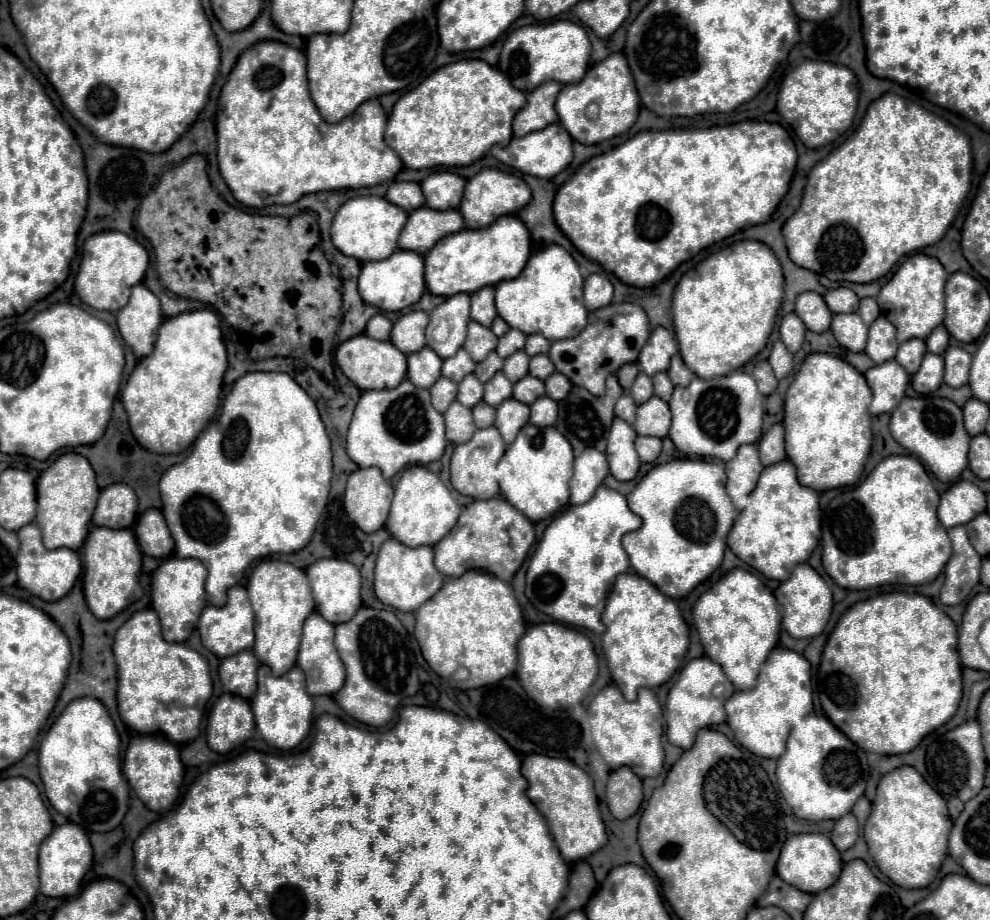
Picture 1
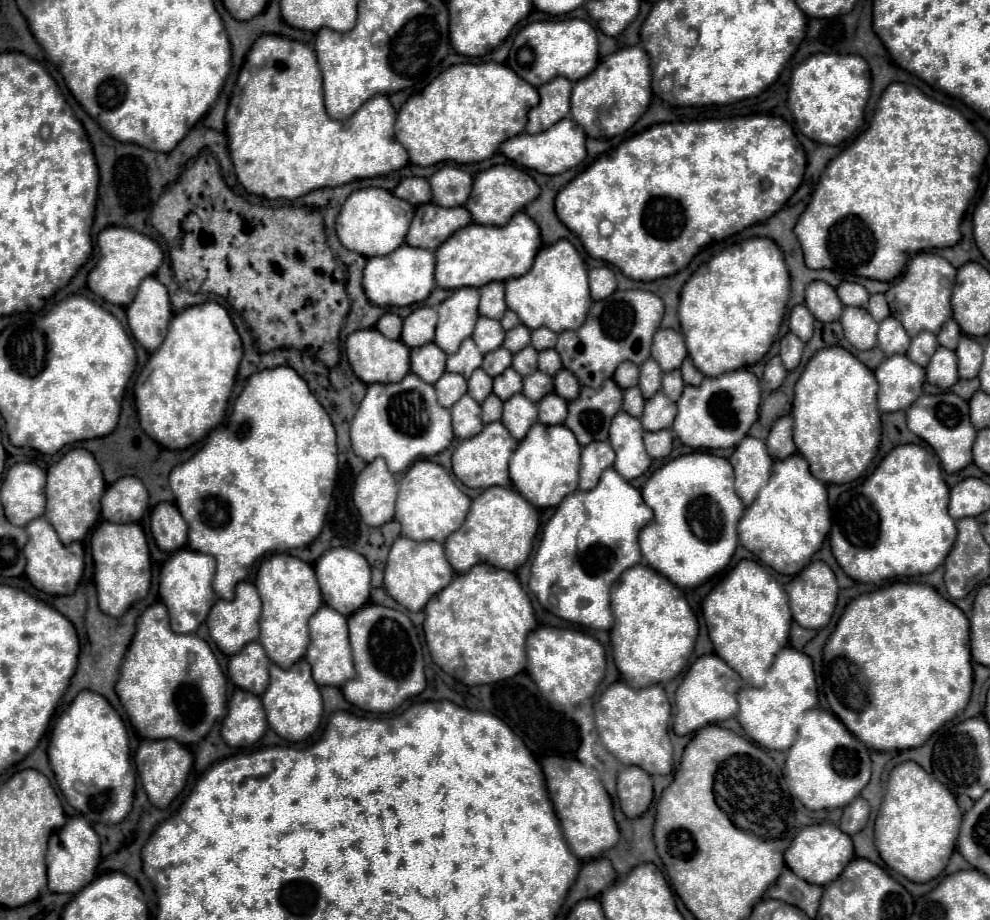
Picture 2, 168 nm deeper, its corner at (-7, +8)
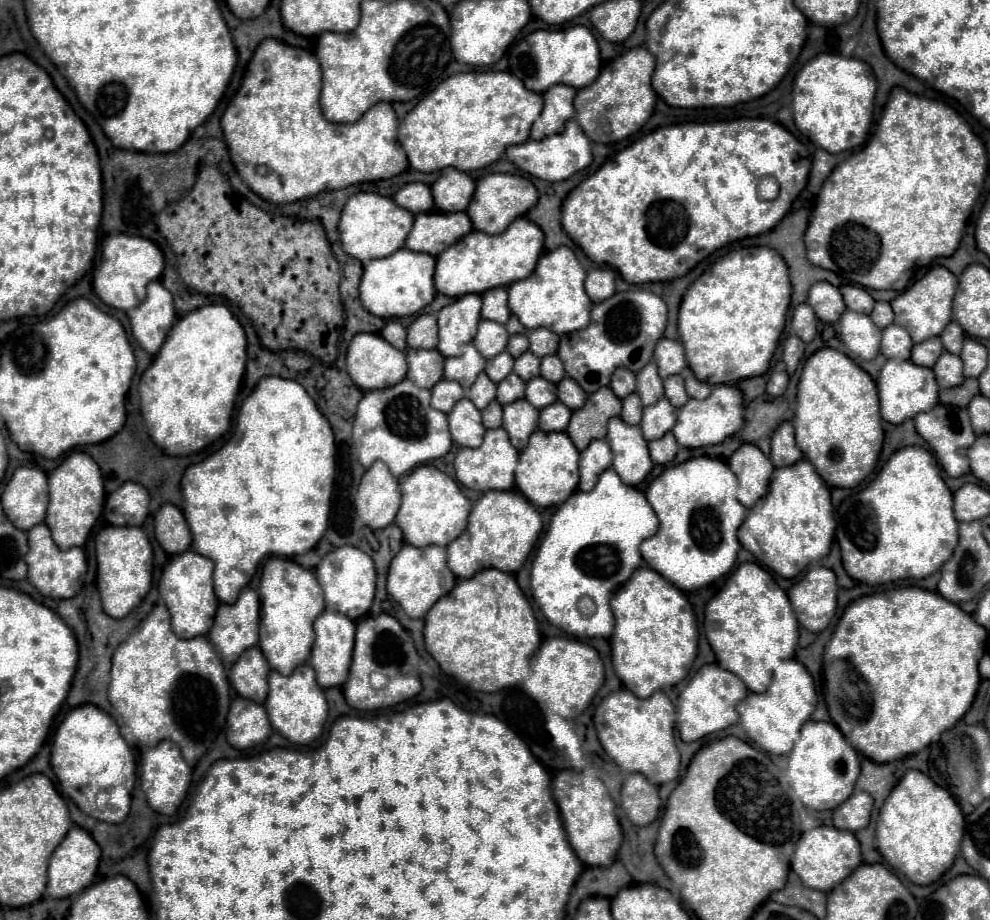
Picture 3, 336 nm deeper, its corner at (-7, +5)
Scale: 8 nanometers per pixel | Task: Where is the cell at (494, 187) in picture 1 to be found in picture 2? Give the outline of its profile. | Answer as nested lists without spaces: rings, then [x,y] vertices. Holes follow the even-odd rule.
[[[496,165],[496,167],[490,167],[476,175],[472,195],[466,203],[466,207],[468,207],[474,223],[504,225],[516,211],[520,211],[530,201],[534,201],[538,197],[538,193],[540,193],[540,187],[524,169],[518,169],[514,165]]]

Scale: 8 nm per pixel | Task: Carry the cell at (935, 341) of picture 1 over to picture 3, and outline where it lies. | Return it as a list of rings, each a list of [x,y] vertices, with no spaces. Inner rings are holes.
[[[952,320],[946,328],[944,328],[944,332],[942,332],[942,344],[944,344],[944,348],[948,350],[948,352],[952,352],[952,354],[960,354],[960,350],[962,350],[962,342],[964,342],[964,330],[962,330],[962,326],[956,322],[956,320]]]

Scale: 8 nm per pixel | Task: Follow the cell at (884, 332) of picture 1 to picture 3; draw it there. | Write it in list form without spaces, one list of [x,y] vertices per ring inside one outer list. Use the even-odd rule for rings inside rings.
[[[886,326],[882,334],[882,354],[886,358],[900,358],[900,360],[910,360],[910,350],[914,342],[910,334],[902,326]]]

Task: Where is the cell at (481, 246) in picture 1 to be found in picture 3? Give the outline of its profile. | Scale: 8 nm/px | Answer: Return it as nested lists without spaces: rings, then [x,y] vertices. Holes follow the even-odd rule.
[[[516,218],[508,230],[502,234],[484,234],[472,230],[460,242],[448,246],[444,254],[436,258],[434,284],[436,290],[446,296],[464,296],[464,294],[482,294],[486,290],[508,286],[516,280],[528,278],[536,268],[540,254],[544,252],[544,234],[538,224],[528,218]]]

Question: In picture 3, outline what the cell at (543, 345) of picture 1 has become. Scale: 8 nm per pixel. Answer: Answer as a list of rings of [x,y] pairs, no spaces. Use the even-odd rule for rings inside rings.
[[[536,328],[536,330],[528,332],[528,340],[530,340],[530,352],[536,354],[538,358],[542,358],[548,354],[556,354],[560,336],[548,328]]]

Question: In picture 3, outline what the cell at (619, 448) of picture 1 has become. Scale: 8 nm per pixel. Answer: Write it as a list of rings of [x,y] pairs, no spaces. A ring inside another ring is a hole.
[[[612,418],[608,422],[606,442],[612,448],[614,464],[624,484],[640,484],[652,470],[652,460],[648,454],[648,442],[642,436],[640,426],[628,426],[622,418]]]

